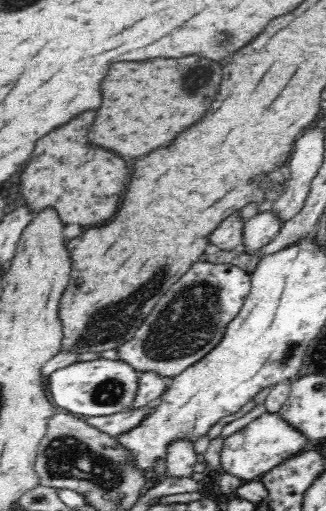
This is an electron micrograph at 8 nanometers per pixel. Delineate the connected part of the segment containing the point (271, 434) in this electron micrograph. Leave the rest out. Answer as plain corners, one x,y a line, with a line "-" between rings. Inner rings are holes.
265,411
244,428
223,438
219,456
220,464
225,472
235,474
242,483
250,482
276,468
286,459
304,451
308,443
310,442
306,439
306,435
296,427
292,427
292,424
278,411

